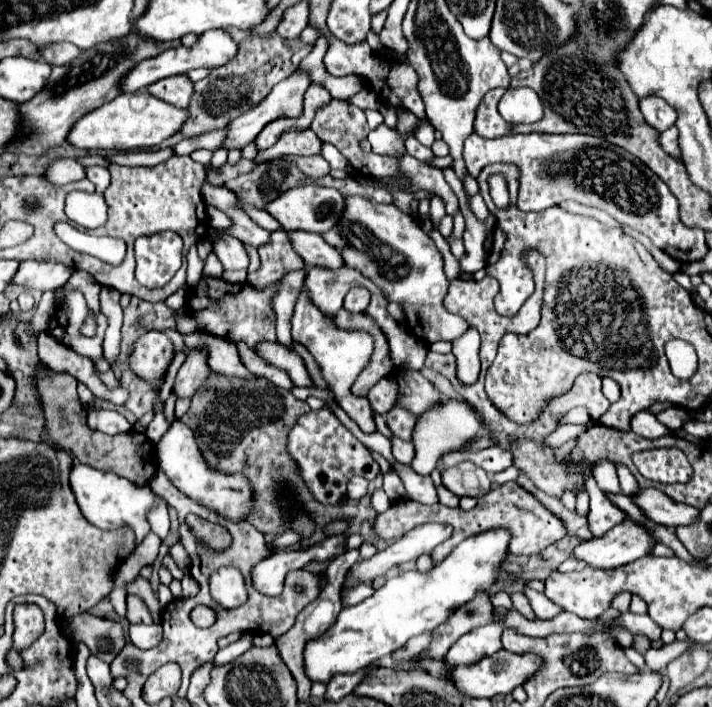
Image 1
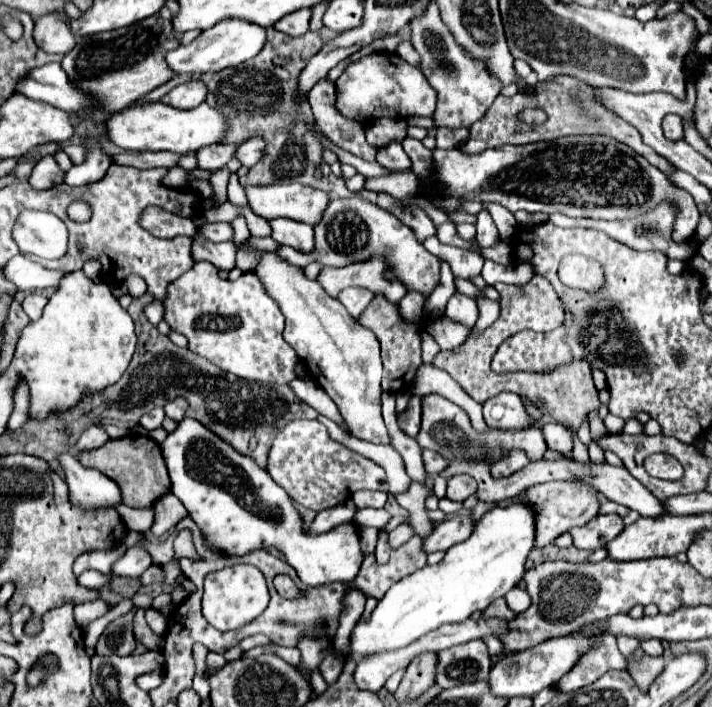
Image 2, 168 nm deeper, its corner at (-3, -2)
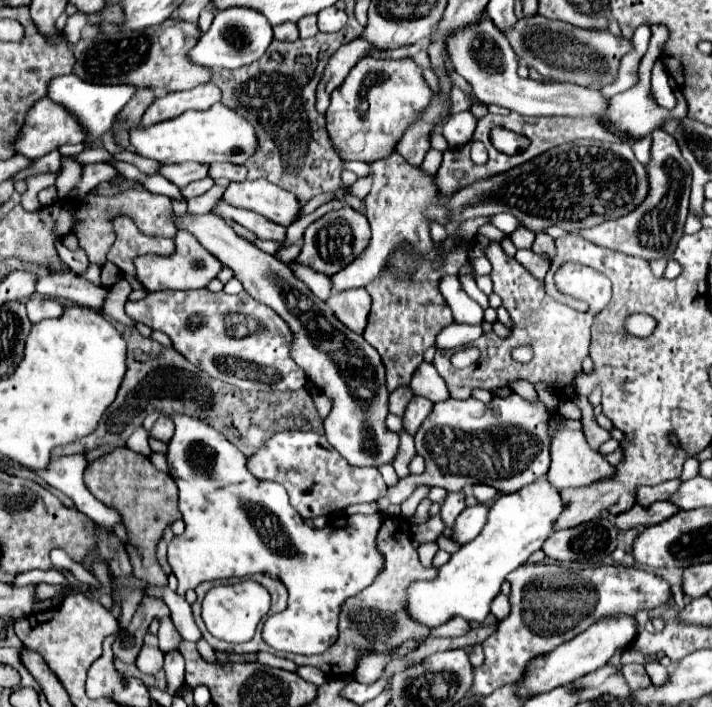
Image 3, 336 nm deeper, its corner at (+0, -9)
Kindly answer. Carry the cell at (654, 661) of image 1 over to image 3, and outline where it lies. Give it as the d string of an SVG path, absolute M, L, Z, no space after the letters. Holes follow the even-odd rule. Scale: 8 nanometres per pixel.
M624 664L622 674L624 674L630 690L642 690L644 686L650 686L650 678L648 678L644 666L640 666L640 664Z

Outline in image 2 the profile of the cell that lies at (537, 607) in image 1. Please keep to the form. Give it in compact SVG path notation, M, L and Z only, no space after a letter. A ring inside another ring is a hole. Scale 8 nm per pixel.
M513 587L513 589L505 595L505 599L507 599L507 605L509 605L515 613L521 613L521 611L525 611L525 609L531 605L531 597L527 595L527 591L523 591L523 589L519 589L519 587Z

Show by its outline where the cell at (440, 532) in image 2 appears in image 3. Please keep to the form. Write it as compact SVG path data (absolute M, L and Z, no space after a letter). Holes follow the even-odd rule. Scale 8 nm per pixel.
M476 504L472 508L464 508L464 512L456 520L454 542L458 542L460 546L472 542L480 534L480 530L484 528L486 520L488 520L488 508L486 506Z

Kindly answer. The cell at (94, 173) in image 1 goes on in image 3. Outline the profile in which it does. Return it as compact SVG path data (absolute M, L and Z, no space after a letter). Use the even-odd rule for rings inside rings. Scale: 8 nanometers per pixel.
M76 74L58 76L48 86L48 98L52 98L58 104L64 104L88 130L90 138L96 138L112 128L114 116L126 106L126 102L132 98L134 92L136 92L136 86L100 86L100 84L84 82L76 78Z

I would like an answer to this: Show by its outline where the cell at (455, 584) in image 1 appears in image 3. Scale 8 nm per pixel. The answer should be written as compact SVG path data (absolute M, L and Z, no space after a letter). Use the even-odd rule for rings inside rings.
M546 478L528 484L514 494L500 494L490 508L484 530L452 554L450 562L438 570L438 578L414 582L408 588L410 616L430 628L444 624L452 616L484 622L490 612L490 602L500 594L506 576L522 566L532 552L542 548L544 540L552 534L552 526L562 508L560 492Z

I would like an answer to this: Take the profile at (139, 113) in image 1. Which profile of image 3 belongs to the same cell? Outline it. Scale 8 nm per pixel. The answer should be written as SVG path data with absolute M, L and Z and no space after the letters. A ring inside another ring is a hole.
M222 102L214 104L204 112L184 112L178 118L154 124L150 128L136 128L130 132L132 148L150 160L160 164L178 164L178 162L232 162L244 164L258 146L258 138L254 134L252 124L236 110L224 106Z

